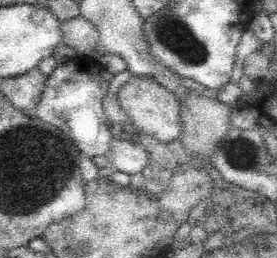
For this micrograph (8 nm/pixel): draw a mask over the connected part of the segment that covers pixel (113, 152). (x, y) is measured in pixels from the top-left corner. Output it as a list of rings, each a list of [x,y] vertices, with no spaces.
[[[112,140],[110,151],[105,156],[113,171],[122,171],[130,176],[142,172],[149,163],[149,151],[134,140]]]

